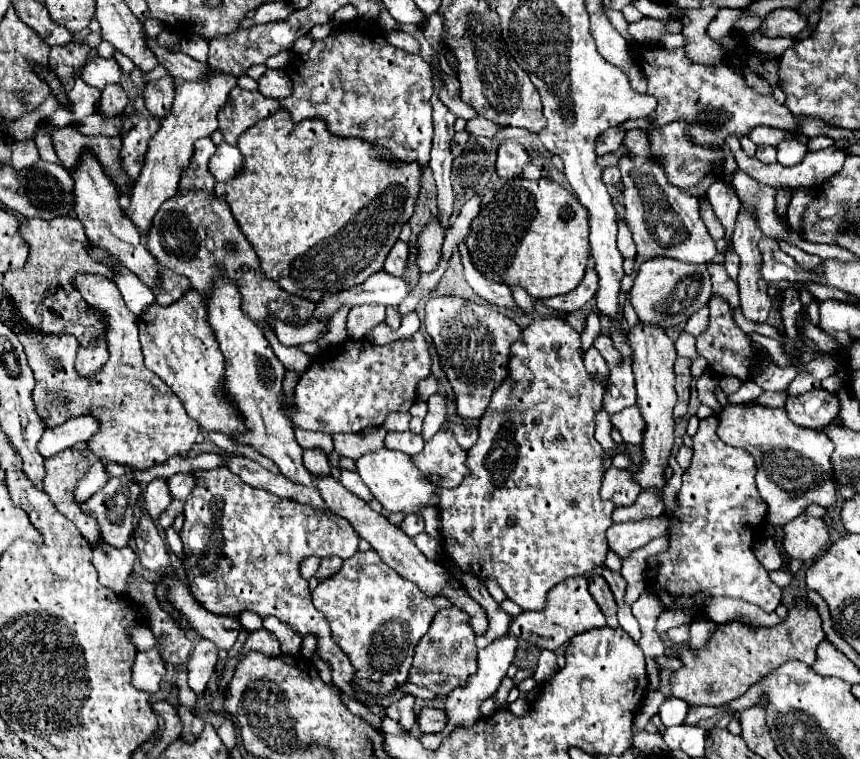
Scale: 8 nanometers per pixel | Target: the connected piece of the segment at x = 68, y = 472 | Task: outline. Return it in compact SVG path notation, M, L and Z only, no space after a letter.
M68 448L66 451L62 451L62 453L56 453L52 459L46 459L46 461L44 461L44 467L46 467L44 491L50 495L52 503L56 503L56 509L60 509L60 513L64 513L64 515L80 529L80 533L84 535L84 539L86 539L92 547L100 545L104 539L102 539L102 533L100 533L98 519L92 517L92 515L88 515L88 513L84 513L84 511L82 511L82 503L78 503L76 497L74 497L74 487L76 487L76 483L88 473L90 461L88 461L80 451Z

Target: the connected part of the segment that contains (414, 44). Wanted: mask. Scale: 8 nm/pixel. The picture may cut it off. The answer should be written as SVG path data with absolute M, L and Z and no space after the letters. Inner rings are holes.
M392 31L386 37L388 37L388 41L392 41L392 45L396 45L396 47L408 51L408 53L418 53L420 51L420 43L404 31Z

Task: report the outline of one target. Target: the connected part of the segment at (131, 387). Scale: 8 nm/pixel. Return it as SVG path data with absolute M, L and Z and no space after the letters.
M78 275L74 281L82 297L96 307L108 325L110 359L100 373L82 379L74 369L76 339L62 337L22 337L22 345L28 353L28 363L36 373L34 401L48 427L60 425L70 415L92 413L100 421L100 431L90 441L90 451L106 461L130 465L134 469L146 469L156 463L164 463L172 455L186 455L194 445L200 425L188 417L184 405L168 389L168 385L156 377L146 365L140 349L138 317L124 305L124 299L114 281L102 275Z

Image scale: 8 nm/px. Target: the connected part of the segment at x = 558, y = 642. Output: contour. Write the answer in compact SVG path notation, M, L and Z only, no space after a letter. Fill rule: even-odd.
M568 577L568 581L562 581L560 585L556 585L556 589L552 589L552 593L548 593L548 605L544 611L540 613L524 611L518 617L514 617L510 623L510 635L530 645L538 645L540 649L556 651L558 647L566 645L574 635L596 629L596 627L604 627L604 625L606 625L606 619L588 591L588 579Z

